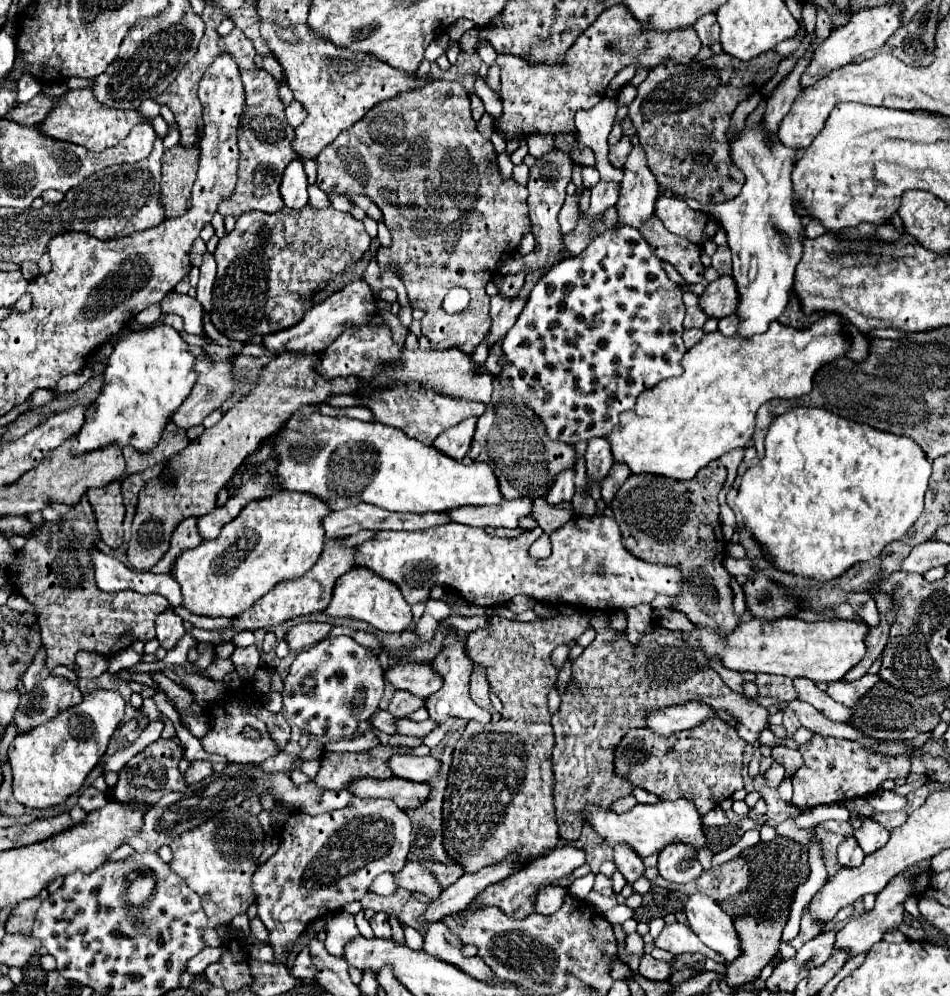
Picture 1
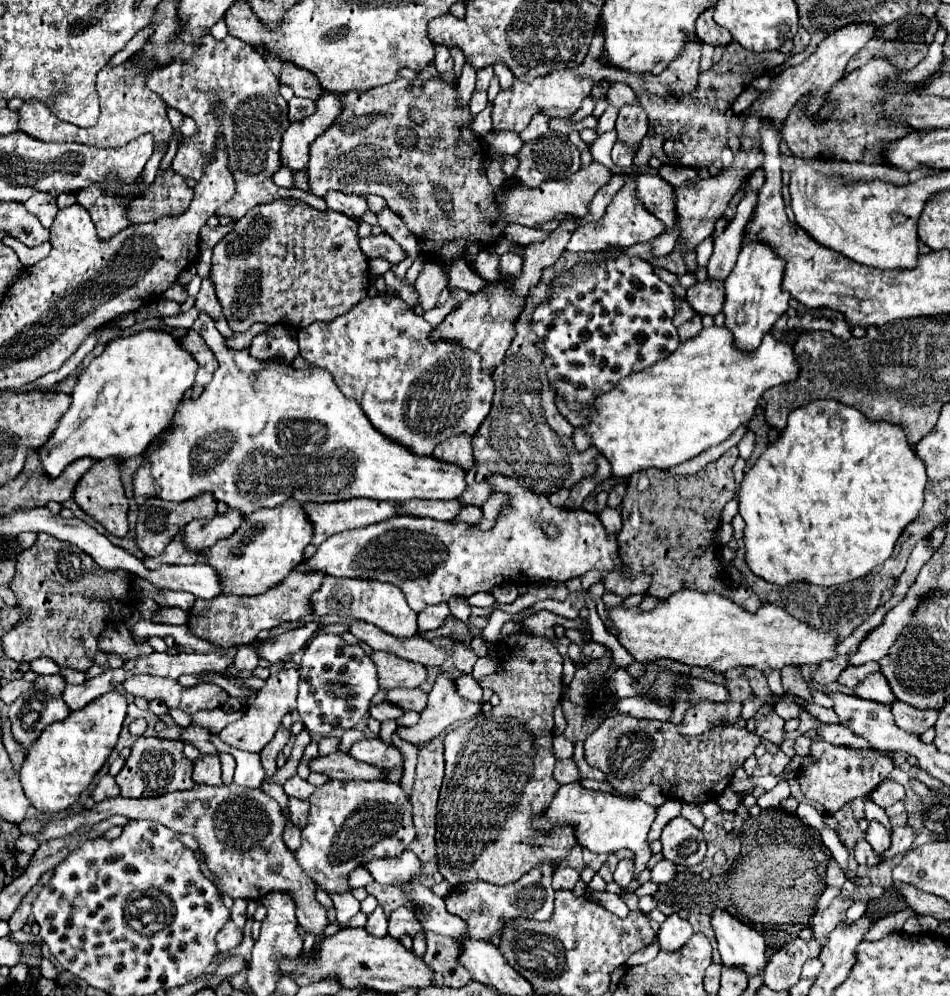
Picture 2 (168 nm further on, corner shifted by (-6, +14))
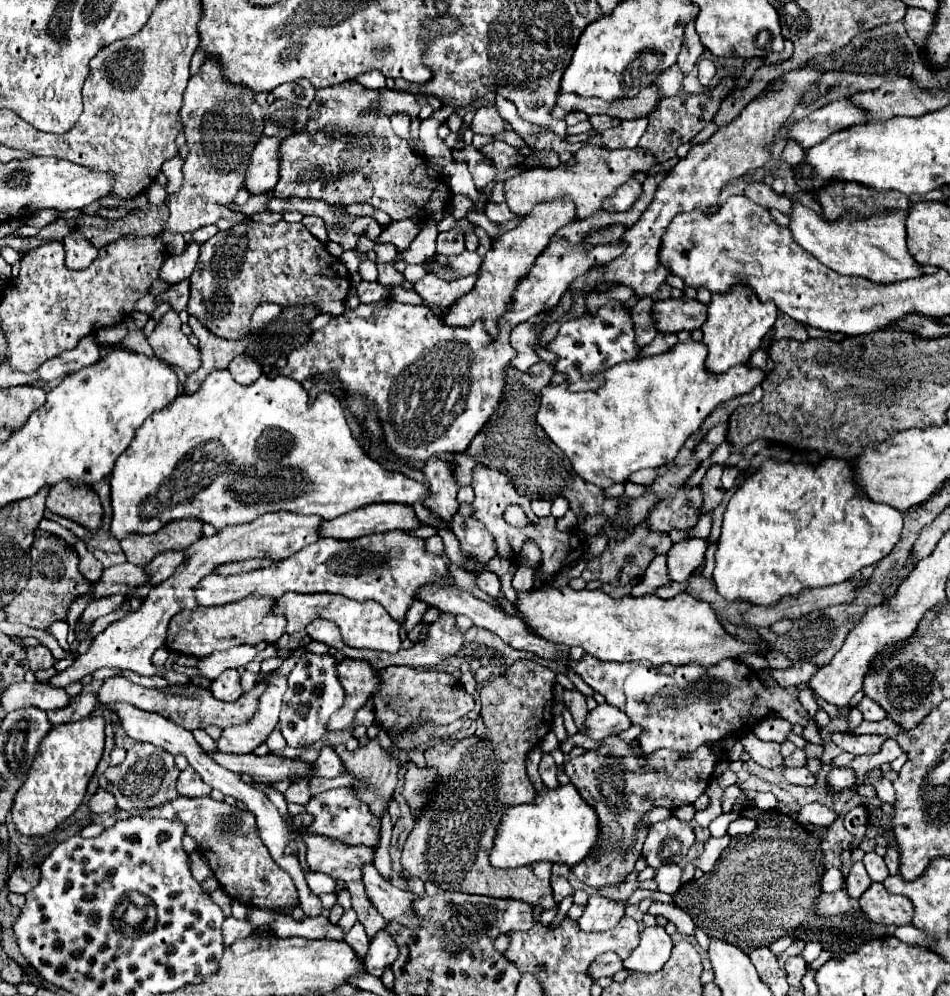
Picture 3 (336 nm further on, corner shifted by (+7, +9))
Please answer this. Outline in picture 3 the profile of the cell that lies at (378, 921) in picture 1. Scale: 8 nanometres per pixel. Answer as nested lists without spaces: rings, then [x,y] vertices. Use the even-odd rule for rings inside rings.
[[[356,923],[356,925],[346,933],[344,941],[354,949],[354,953],[356,953],[360,959],[366,957],[366,951],[368,951],[370,941],[368,941],[368,937],[366,937],[366,933],[364,933],[364,927],[362,927],[360,923]]]

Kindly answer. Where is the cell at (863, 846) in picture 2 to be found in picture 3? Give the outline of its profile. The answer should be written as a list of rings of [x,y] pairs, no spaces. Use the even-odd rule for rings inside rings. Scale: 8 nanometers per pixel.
[[[856,861],[856,863],[852,865],[848,877],[846,877],[846,893],[848,893],[848,897],[860,899],[862,893],[864,893],[870,885],[872,885],[872,881],[868,879],[868,873],[866,873],[862,861]]]

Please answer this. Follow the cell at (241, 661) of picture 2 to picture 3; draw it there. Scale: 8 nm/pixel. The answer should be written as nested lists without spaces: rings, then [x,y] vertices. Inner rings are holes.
[[[236,669],[224,671],[220,677],[216,677],[212,681],[210,691],[220,701],[236,701],[242,695],[242,685],[240,685],[238,671]]]

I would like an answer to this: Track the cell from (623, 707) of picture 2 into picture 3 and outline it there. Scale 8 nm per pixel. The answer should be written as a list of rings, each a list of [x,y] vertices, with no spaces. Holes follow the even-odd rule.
[[[602,703],[598,707],[594,707],[586,719],[584,719],[584,729],[586,729],[586,735],[590,739],[598,739],[602,741],[604,737],[608,735],[614,735],[614,733],[620,733],[624,729],[630,727],[630,721],[628,717],[620,711],[620,709],[614,709],[612,705],[608,703]]]

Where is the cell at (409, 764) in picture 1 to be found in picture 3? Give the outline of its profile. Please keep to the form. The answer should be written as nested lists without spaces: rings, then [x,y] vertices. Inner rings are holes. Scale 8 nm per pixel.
[[[328,745],[320,749],[320,755],[316,757],[316,761],[312,765],[316,765],[316,773],[312,773],[312,777],[338,777],[344,773],[342,761]]]

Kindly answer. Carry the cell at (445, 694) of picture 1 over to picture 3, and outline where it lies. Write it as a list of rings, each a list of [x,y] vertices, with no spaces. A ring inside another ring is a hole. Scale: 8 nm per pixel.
[[[372,739],[366,747],[360,747],[356,751],[348,751],[342,743],[334,743],[332,749],[336,749],[340,753],[340,759],[346,765],[346,773],[356,777],[358,783],[352,785],[352,789],[358,793],[360,801],[364,801],[368,805],[368,809],[372,809],[372,813],[376,813],[376,817],[384,817],[384,813],[388,809],[388,801],[392,799],[392,793],[398,783],[400,763],[394,757],[390,757],[386,751],[380,749],[378,739]]]

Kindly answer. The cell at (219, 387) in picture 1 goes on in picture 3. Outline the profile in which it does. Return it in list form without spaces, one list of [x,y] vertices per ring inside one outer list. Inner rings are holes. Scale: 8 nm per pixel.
[[[168,311],[148,337],[148,343],[152,345],[156,357],[178,365],[188,375],[200,367],[200,353],[196,347],[190,345],[180,327],[182,323],[178,319],[178,313]]]

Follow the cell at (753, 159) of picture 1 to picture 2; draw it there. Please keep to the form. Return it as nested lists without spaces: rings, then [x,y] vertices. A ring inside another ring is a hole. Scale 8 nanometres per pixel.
[[[743,238],[743,246],[733,272],[725,280],[725,326],[733,332],[735,346],[739,350],[755,350],[761,344],[763,334],[767,334],[775,320],[787,310],[789,292],[783,290],[785,262],[773,252],[773,246],[761,240]]]

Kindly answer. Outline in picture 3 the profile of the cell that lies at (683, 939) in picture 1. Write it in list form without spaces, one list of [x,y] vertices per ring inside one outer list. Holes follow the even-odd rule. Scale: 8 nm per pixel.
[[[648,927],[640,933],[640,945],[624,959],[624,967],[636,973],[656,973],[660,971],[672,951],[670,935],[664,927]]]

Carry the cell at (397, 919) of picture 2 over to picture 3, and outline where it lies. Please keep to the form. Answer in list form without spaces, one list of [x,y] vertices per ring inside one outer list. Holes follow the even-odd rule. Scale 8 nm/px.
[[[382,929],[372,941],[370,941],[370,949],[368,955],[364,957],[364,967],[370,975],[374,977],[382,977],[384,969],[390,967],[398,957],[398,947],[394,945],[392,937]]]

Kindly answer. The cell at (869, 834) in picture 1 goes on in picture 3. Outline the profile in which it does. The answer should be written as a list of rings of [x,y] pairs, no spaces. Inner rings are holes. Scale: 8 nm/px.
[[[872,851],[872,853],[866,853],[862,861],[864,861],[864,867],[866,867],[868,877],[870,877],[872,881],[882,883],[882,881],[888,877],[888,869],[886,869],[884,859],[882,859],[880,855],[876,855],[874,851]]]

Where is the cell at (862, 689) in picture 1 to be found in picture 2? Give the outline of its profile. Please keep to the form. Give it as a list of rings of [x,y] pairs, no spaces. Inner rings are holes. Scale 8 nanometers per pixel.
[[[871,672],[865,680],[861,680],[855,688],[853,688],[855,696],[865,698],[865,700],[875,700],[875,702],[883,702],[883,704],[891,704],[895,700],[889,682],[885,680],[885,676],[881,676],[881,672]]]

